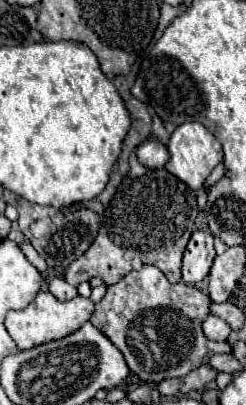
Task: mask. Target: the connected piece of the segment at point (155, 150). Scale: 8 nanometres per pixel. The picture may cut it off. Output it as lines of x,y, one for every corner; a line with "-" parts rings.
148,140
138,148
138,160
146,168
164,168
166,162
170,160
170,154
162,142

